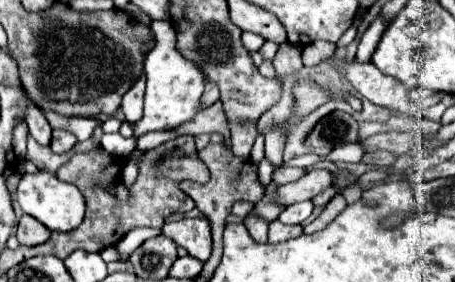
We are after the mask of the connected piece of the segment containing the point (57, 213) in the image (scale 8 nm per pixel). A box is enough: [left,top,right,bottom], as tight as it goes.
[17,172,85,232]

